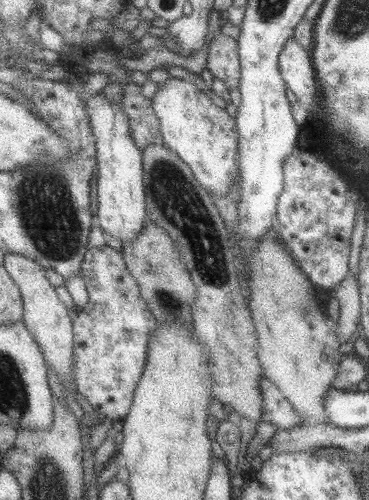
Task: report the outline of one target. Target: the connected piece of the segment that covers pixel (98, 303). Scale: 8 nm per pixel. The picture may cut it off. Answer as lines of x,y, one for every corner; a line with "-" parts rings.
107,244
88,248
81,264
80,275
85,280
89,301
72,321
74,333
72,372
75,384
79,394
87,398
97,413
119,424
133,407
134,392
146,364
150,333
157,327
158,321
145,303
140,287
128,270
120,251

